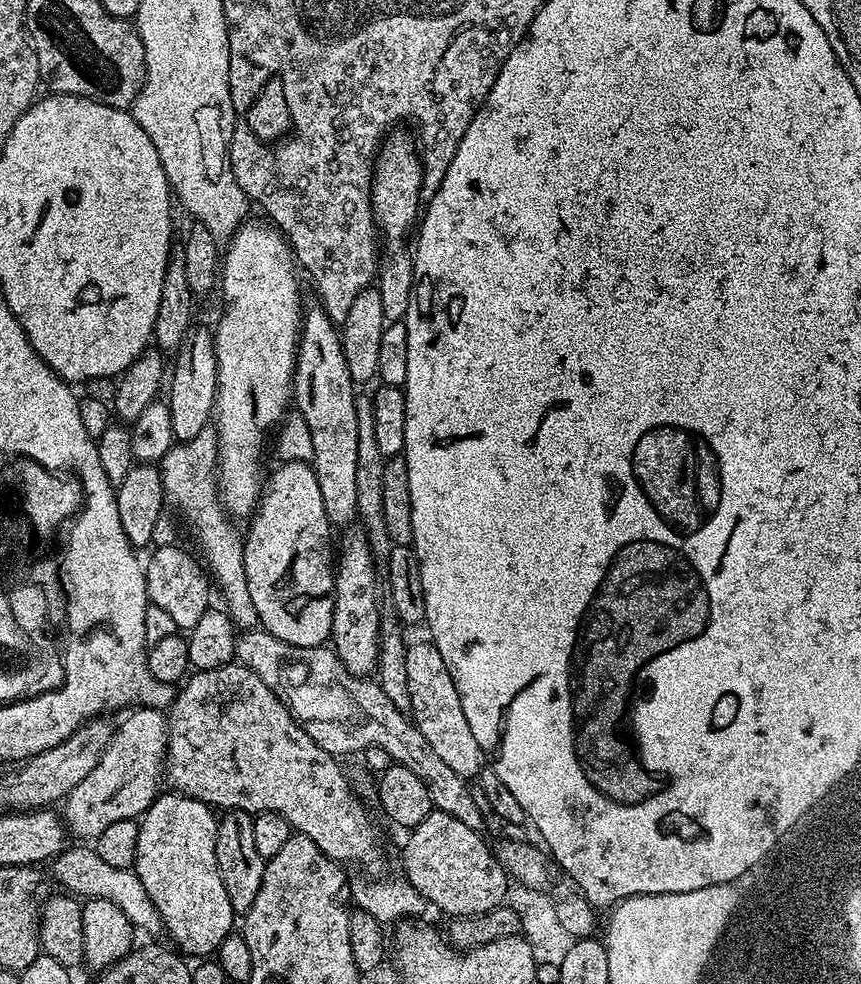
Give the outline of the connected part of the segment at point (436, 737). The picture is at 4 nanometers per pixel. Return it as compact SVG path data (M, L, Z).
M431 641L411 643L406 654L406 679L409 681L411 710L409 712L413 724L434 749L434 754L445 760L446 766L458 774L466 782L479 777L486 757L475 741L467 725L466 714L457 698L457 688L449 671L446 670L442 656Z

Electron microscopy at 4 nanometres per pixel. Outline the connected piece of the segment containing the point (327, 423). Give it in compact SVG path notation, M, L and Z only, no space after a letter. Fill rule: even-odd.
M313 306L312 309L305 311L302 316L302 323L300 325L300 342L296 345L296 369L292 375L292 395L294 397L295 411L304 419L306 426L310 426L310 439L314 442L314 454L310 461L314 474L318 478L318 490L322 490L322 506L326 506L326 514L328 515L328 523L335 526L337 529L347 529L348 523L351 520L357 519L356 507L358 506L358 485L354 483L356 467L358 466L358 418L356 417L356 398L357 393L354 389L354 381L350 378L350 370L346 370L346 358L344 351L340 345L340 333L337 325L333 324L330 317L324 313L324 309L319 306Z

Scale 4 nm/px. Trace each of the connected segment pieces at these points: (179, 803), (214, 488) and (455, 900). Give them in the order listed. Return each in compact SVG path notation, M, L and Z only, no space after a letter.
M175 790L166 792L157 795L155 802L139 817L140 829L134 871L138 874L142 886L146 886L146 894L150 894L150 902L154 902L156 913L164 923L164 932L177 944L175 947L185 957L208 958L233 931L234 919L230 898L226 898L226 886L222 886L216 861L218 816L209 805L192 796L182 796Z
M209 426L202 430L202 434L198 434L198 438L173 444L159 465L160 475L164 477L167 499L171 503L172 500L176 503L176 508L184 515L193 538L200 543L199 555L218 592L220 587L220 592L228 603L226 605L228 616L237 629L256 630L260 628L260 619L258 610L254 610L254 602L250 599L250 585L246 582L244 541L241 533L236 533L236 528L232 525L235 523L224 511L224 503L220 500L219 459L220 443L216 438L215 427Z
M431 811L427 818L418 822L404 844L404 873L403 879L423 900L428 901L433 909L441 908L445 917L481 916L487 912L495 912L505 903L504 895L508 892L510 877L504 867L496 861L496 853L483 840L480 832L470 830L470 826L458 822L458 818L450 818L445 812Z

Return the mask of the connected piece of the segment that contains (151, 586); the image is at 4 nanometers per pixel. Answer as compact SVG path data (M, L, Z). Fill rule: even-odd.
M170 543L151 549L152 557L146 560L144 570L146 590L150 603L158 606L158 610L170 614L170 618L174 618L177 629L190 630L198 626L202 614L208 612L210 607L208 599L211 598L213 589L210 587L209 573L202 567L201 561L194 560L190 553L176 547L175 543Z

